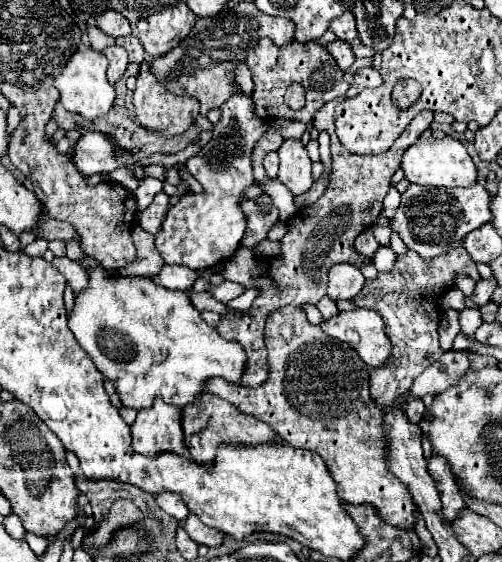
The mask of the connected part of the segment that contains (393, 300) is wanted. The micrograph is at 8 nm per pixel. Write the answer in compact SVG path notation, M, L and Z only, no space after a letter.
M465 248L447 250L435 258L423 258L417 252L407 250L395 258L395 266L391 272L379 272L377 278L365 280L361 292L353 298L353 304L359 308L375 310L383 322L385 332L391 340L391 356L387 364L379 368L371 368L369 384L371 384L371 398L379 404L379 408L393 406L399 396L411 388L413 380L435 360L441 358L443 348L439 344L439 322L441 322L441 304L437 298L449 288L455 286L455 278L459 274L469 276L473 282L479 282L481 276L475 268L471 256L467 256Z

